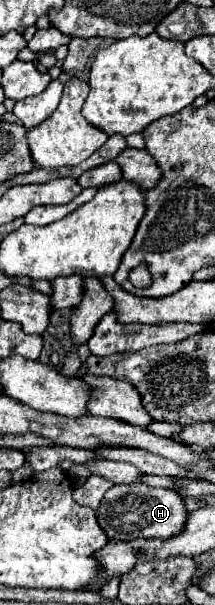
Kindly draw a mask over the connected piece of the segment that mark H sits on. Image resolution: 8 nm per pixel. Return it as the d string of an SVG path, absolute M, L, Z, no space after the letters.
M119 484L113 486L105 492L101 506L97 510L97 520L99 526L107 532L109 540L137 540L137 538L173 538L175 534L179 534L183 530L183 526L187 524L187 508L183 504L183 498L177 492L165 490L165 488L151 488L145 484Z

